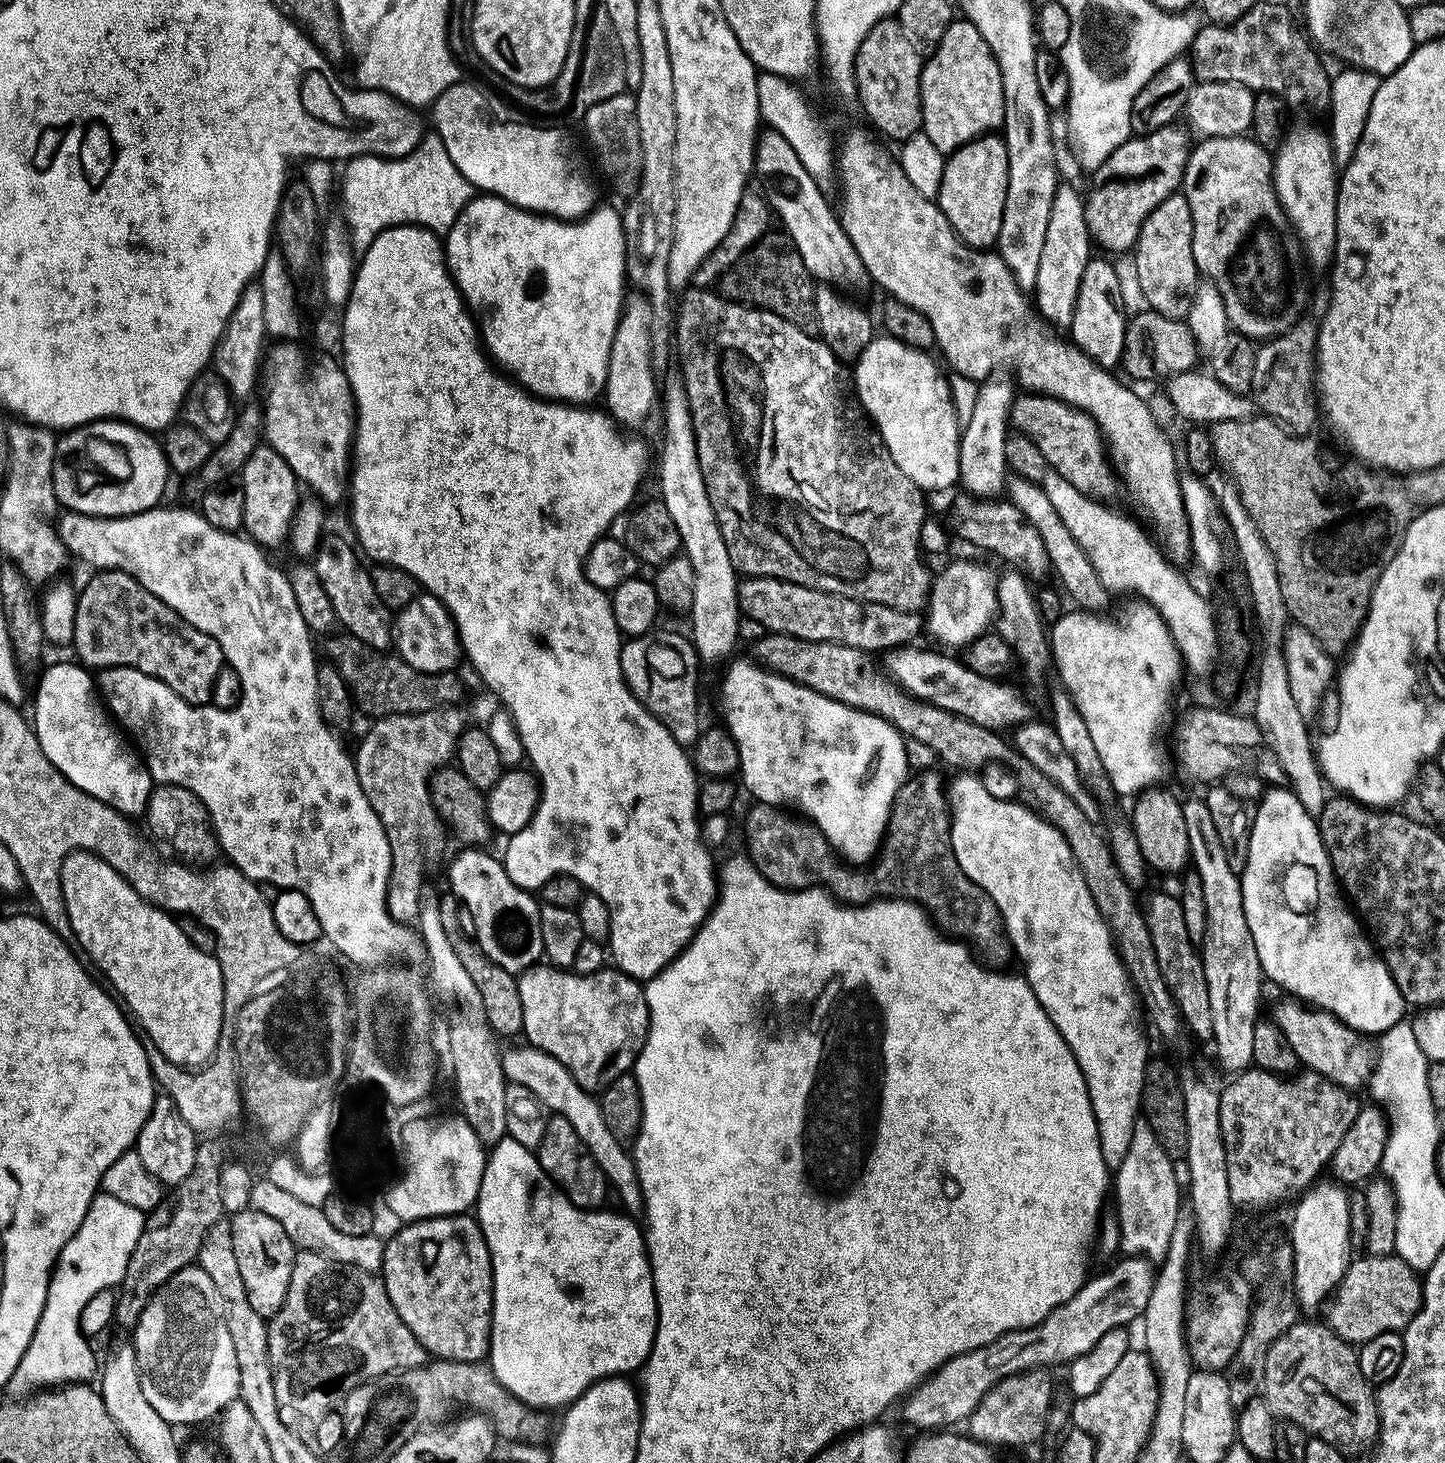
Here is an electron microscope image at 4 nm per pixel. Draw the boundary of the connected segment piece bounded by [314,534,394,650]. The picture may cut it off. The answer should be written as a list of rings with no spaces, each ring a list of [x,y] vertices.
[[[325,535],[314,557],[314,567],[320,585],[322,590],[326,590],[334,606],[339,627],[347,635],[358,638],[358,642],[366,642],[366,646],[371,648],[391,649],[394,644],[393,613],[384,605],[382,598],[378,598],[374,590],[374,582],[370,582],[369,569],[360,565],[361,557],[357,549],[351,543],[349,544],[340,536]]]

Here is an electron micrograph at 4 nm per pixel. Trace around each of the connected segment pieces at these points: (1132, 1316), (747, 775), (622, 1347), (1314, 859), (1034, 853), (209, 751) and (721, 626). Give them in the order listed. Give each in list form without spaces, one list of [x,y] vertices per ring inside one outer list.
[[[1125,1255],[1120,1259],[1124,1260],[1118,1261],[1109,1272],[1100,1272],[1097,1276],[1095,1273],[1085,1280],[1078,1294],[1062,1302],[1062,1306],[1055,1308],[1041,1324],[1035,1324],[1032,1328],[1004,1332],[998,1338],[994,1338],[994,1342],[978,1346],[978,1350],[970,1350],[966,1354],[950,1358],[950,1362],[946,1362],[937,1372],[927,1376],[919,1386],[903,1397],[905,1422],[920,1428],[916,1430],[948,1430],[953,1426],[963,1425],[968,1416],[974,1414],[978,1402],[982,1402],[982,1398],[986,1398],[986,1394],[998,1382],[1002,1382],[1002,1378],[1010,1378],[1031,1368],[1052,1370],[1055,1369],[1055,1364],[1071,1365],[1073,1360],[1086,1354],[1086,1350],[1090,1350],[1090,1346],[1094,1346],[1094,1342],[1098,1342],[1102,1334],[1107,1334],[1109,1330],[1115,1328],[1128,1328],[1135,1320],[1137,1323],[1144,1315],[1146,1302],[1150,1302],[1150,1290],[1156,1281],[1154,1264],[1153,1261],[1145,1260],[1143,1256]]]
[[[733,659],[720,680],[722,724],[734,738],[740,755],[739,779],[744,779],[753,801],[775,804],[777,808],[803,814],[819,826],[832,848],[849,865],[867,865],[884,843],[892,803],[910,775],[906,737],[873,712],[863,712],[826,698],[785,676],[760,667],[755,659],[747,659]]]
[[[505,1134],[500,1141],[491,1145],[487,1153],[487,1164],[482,1178],[480,1195],[474,1205],[474,1215],[480,1221],[480,1229],[488,1243],[488,1252],[492,1255],[492,1343],[490,1345],[490,1367],[498,1382],[514,1398],[518,1398],[530,1408],[541,1410],[563,1409],[572,1404],[591,1384],[606,1380],[609,1376],[623,1377],[643,1369],[648,1361],[650,1350],[656,1337],[656,1295],[652,1281],[652,1264],[648,1260],[648,1246],[641,1225],[635,1224],[631,1215],[620,1212],[604,1212],[574,1206],[570,1198],[553,1180],[545,1174],[537,1153],[531,1148],[514,1142],[514,1138]]]
[[[1269,787],[1255,805],[1248,864],[1239,877],[1246,926],[1250,926],[1250,938],[1254,938],[1258,950],[1260,971],[1267,979],[1269,976],[1278,987],[1285,988],[1289,997],[1333,1012],[1356,1032],[1379,1034],[1405,1019],[1404,995],[1398,990],[1373,941],[1366,935],[1357,913],[1342,895],[1320,837],[1317,817],[1310,815],[1302,802],[1298,802],[1291,788]]]
[[[960,774],[957,776],[960,777],[958,777],[953,784],[951,781],[946,788],[950,819],[952,822],[952,849],[954,850],[954,858],[958,862],[958,866],[966,874],[966,878],[970,878],[970,880],[984,890],[986,894],[990,894],[994,906],[1001,912],[1003,930],[1012,945],[1015,959],[1017,961],[1019,959],[1024,960],[1024,969],[1022,969],[1022,972],[1028,981],[1028,985],[1034,990],[1034,994],[1038,998],[1042,1010],[1046,1010],[1050,1022],[1054,1022],[1058,1034],[1062,1034],[1066,1046],[1070,1046],[1070,1050],[1074,1054],[1074,1058],[1086,1078],[1086,1086],[1090,1094],[1090,1106],[1094,1110],[1094,1118],[1098,1126],[1098,1142],[1104,1145],[1104,1161],[1106,1162],[1106,1166],[1110,1170],[1115,1170],[1119,1168],[1120,1160],[1126,1158],[1126,1150],[1130,1150],[1130,1138],[1134,1138],[1134,1126],[1142,1112],[1140,1095],[1144,1089],[1144,1071],[1150,1059],[1148,1040],[1144,1037],[1145,1025],[1142,1023],[1142,1008],[1138,1003],[1136,989],[1132,987],[1132,982],[1128,979],[1128,970],[1124,967],[1124,962],[1121,960],[1120,954],[1116,950],[1116,942],[1111,930],[1108,929],[1108,923],[1102,918],[1098,906],[1094,906],[1094,898],[1090,898],[1090,889],[1086,886],[1086,878],[1082,878],[1078,862],[1074,858],[1074,854],[1070,850],[1070,846],[1062,833],[1060,833],[1049,820],[1039,816],[1037,812],[1033,812],[1027,804],[1017,802],[1015,799],[1013,799],[1014,801],[999,800],[999,798],[976,777],[979,775]]]
[[[164,507],[148,508],[133,516],[114,517],[87,516],[81,512],[64,510],[59,513],[60,520],[55,521],[56,533],[59,534],[61,542],[68,547],[69,553],[75,559],[77,556],[78,559],[93,564],[93,569],[96,570],[115,570],[135,576],[136,581],[142,586],[146,586],[146,590],[150,590],[150,594],[162,598],[162,602],[166,602],[166,606],[170,606],[179,616],[186,618],[186,622],[190,622],[190,626],[210,634],[210,638],[214,638],[214,642],[218,642],[227,667],[238,670],[238,678],[242,678],[244,693],[239,706],[230,710],[188,704],[182,697],[175,696],[170,690],[170,686],[166,686],[166,682],[142,674],[142,670],[106,668],[99,673],[98,692],[107,711],[115,717],[119,727],[129,737],[133,736],[131,739],[157,785],[184,788],[187,792],[193,792],[203,802],[220,843],[220,851],[225,857],[228,855],[227,863],[231,867],[240,869],[242,875],[250,877],[251,880],[257,881],[261,885],[273,884],[273,889],[276,890],[304,892],[306,898],[310,898],[310,902],[314,906],[314,914],[318,914],[323,939],[325,941],[328,939],[346,959],[353,960],[356,964],[364,964],[365,969],[373,969],[376,965],[387,964],[389,961],[419,961],[418,958],[421,959],[422,956],[419,931],[415,927],[400,924],[388,913],[388,879],[390,878],[392,855],[390,854],[390,842],[386,838],[386,830],[382,826],[378,814],[374,814],[374,806],[370,806],[370,802],[358,782],[355,759],[350,755],[349,749],[347,752],[340,745],[341,737],[329,728],[318,710],[318,678],[316,677],[318,659],[316,660],[316,652],[312,649],[314,636],[309,632],[306,622],[302,622],[302,613],[298,610],[298,602],[294,602],[294,590],[290,586],[287,575],[283,571],[279,572],[264,557],[267,556],[265,549],[261,548],[256,541],[248,539],[247,535],[218,530],[214,526],[210,526],[210,522],[206,522],[206,518],[201,516],[199,511],[192,509],[191,512],[188,508]]]
[[[679,375],[670,377],[665,384],[663,381],[662,408],[663,404],[664,446],[660,454],[658,496],[666,510],[670,510],[674,526],[678,526],[683,555],[687,556],[690,566],[694,566],[694,602],[690,613],[692,645],[696,647],[697,657],[705,665],[716,664],[719,660],[727,661],[740,640],[742,613],[738,598],[738,573],[730,562],[730,550],[726,550],[726,542],[716,521],[706,482],[702,478],[690,404]]]

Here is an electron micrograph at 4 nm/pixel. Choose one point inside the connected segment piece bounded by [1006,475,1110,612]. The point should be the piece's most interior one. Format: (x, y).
(1076, 573)

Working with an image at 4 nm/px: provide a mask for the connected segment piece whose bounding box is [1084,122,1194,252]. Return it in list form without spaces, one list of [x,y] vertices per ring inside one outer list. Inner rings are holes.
[[[1173,122],[1147,134],[1133,135],[1125,144],[1118,146],[1118,150],[1114,150],[1114,154],[1110,154],[1110,158],[1106,158],[1106,162],[1102,162],[1100,168],[1091,173],[1092,185],[1089,186],[1088,192],[1086,188],[1084,213],[1088,235],[1091,236],[1092,243],[1097,249],[1105,248],[1108,252],[1135,249],[1136,239],[1142,230],[1142,222],[1150,218],[1158,202],[1166,202],[1166,198],[1174,195],[1183,185],[1186,162],[1189,152],[1194,147],[1194,140],[1188,137],[1189,129],[1183,123],[1181,124]]]

